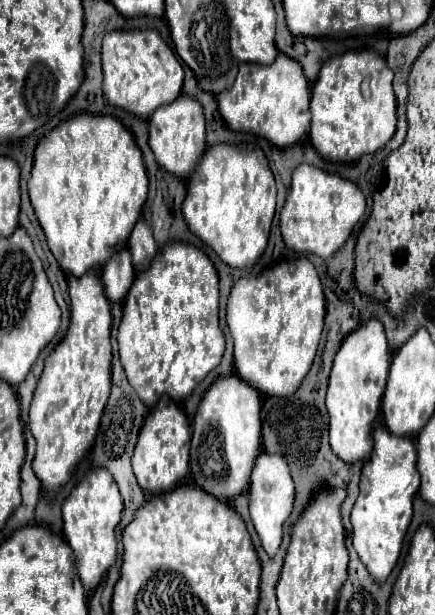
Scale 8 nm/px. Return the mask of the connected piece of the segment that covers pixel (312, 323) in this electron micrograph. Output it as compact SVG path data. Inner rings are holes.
M297 258L297 260L279 262L273 268L267 268L259 276L237 280L235 286L231 288L225 314L227 314L227 328L233 338L233 358L239 376L267 396L277 396L277 398L291 396L299 388L305 374L309 372L323 332L325 296L315 266L307 258Z

